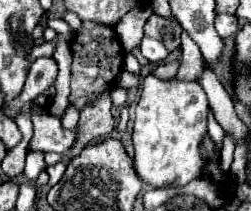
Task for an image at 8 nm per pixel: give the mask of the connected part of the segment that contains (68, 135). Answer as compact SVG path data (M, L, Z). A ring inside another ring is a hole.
M26 104L22 112L30 112L32 124L34 124L34 138L30 142L32 150L42 152L58 152L62 154L76 142L76 130L64 130L60 118L52 116L48 108L32 108L32 104Z

